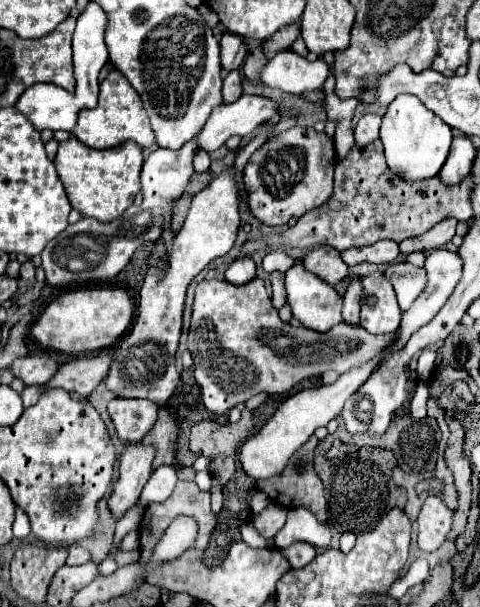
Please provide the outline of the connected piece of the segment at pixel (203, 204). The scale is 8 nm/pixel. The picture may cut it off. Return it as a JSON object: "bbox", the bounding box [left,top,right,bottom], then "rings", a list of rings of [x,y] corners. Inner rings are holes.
{"bbox":[105,167,239,403],"rings":[[[235,167],[223,169],[211,183],[201,189],[191,203],[189,215],[175,237],[173,253],[169,253],[167,271],[149,271],[139,293],[139,307],[135,325],[121,345],[115,349],[115,361],[111,365],[105,385],[119,397],[145,397],[153,403],[165,403],[179,381],[175,371],[175,353],[181,335],[181,315],[185,305],[185,291],[191,279],[213,259],[225,255],[237,237],[239,229],[239,185],[235,179]]]}

